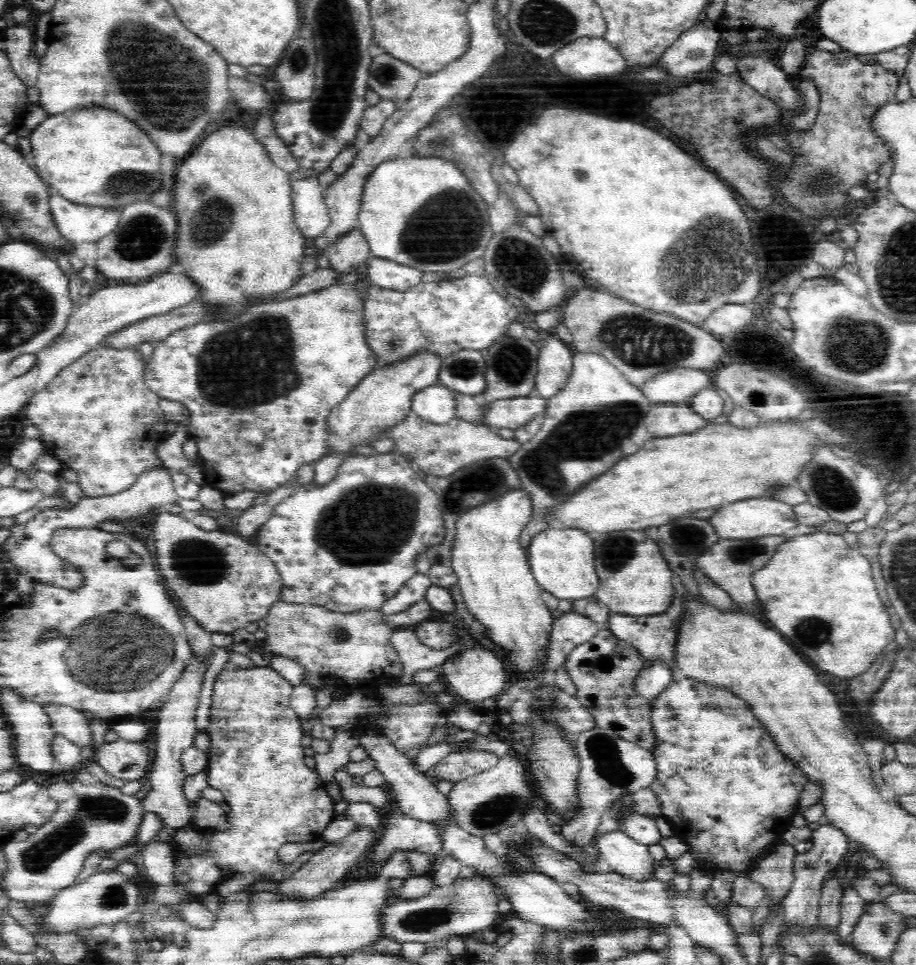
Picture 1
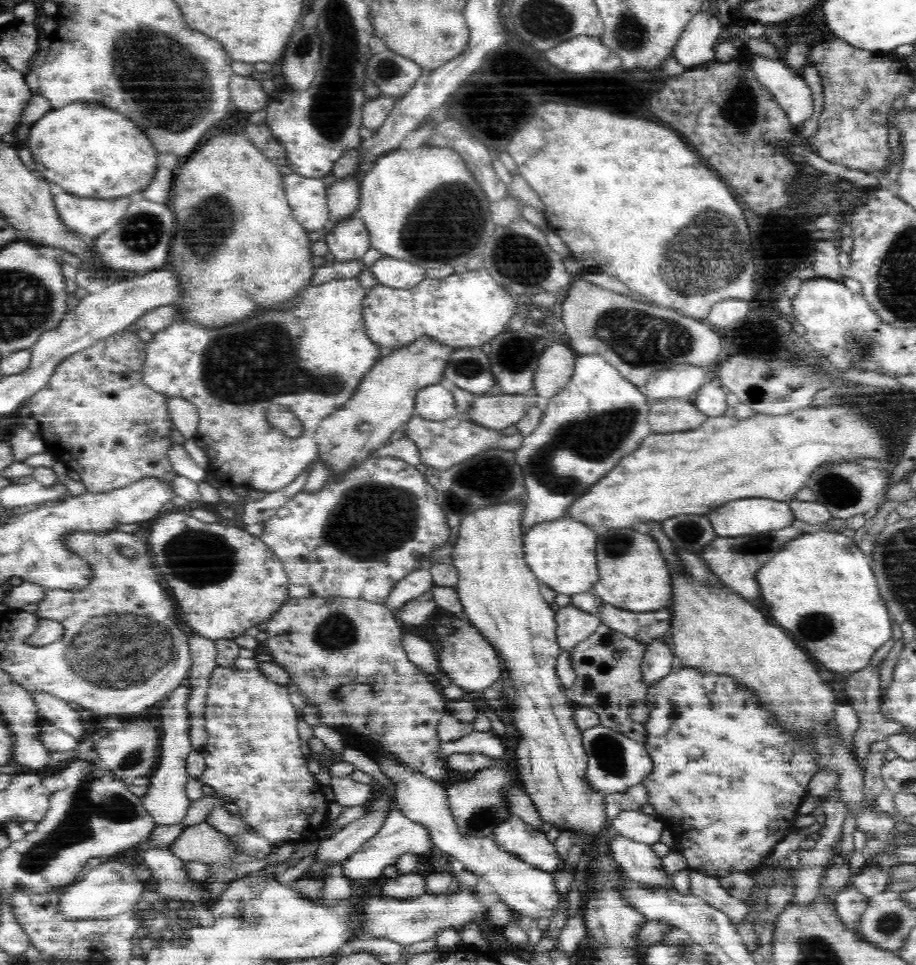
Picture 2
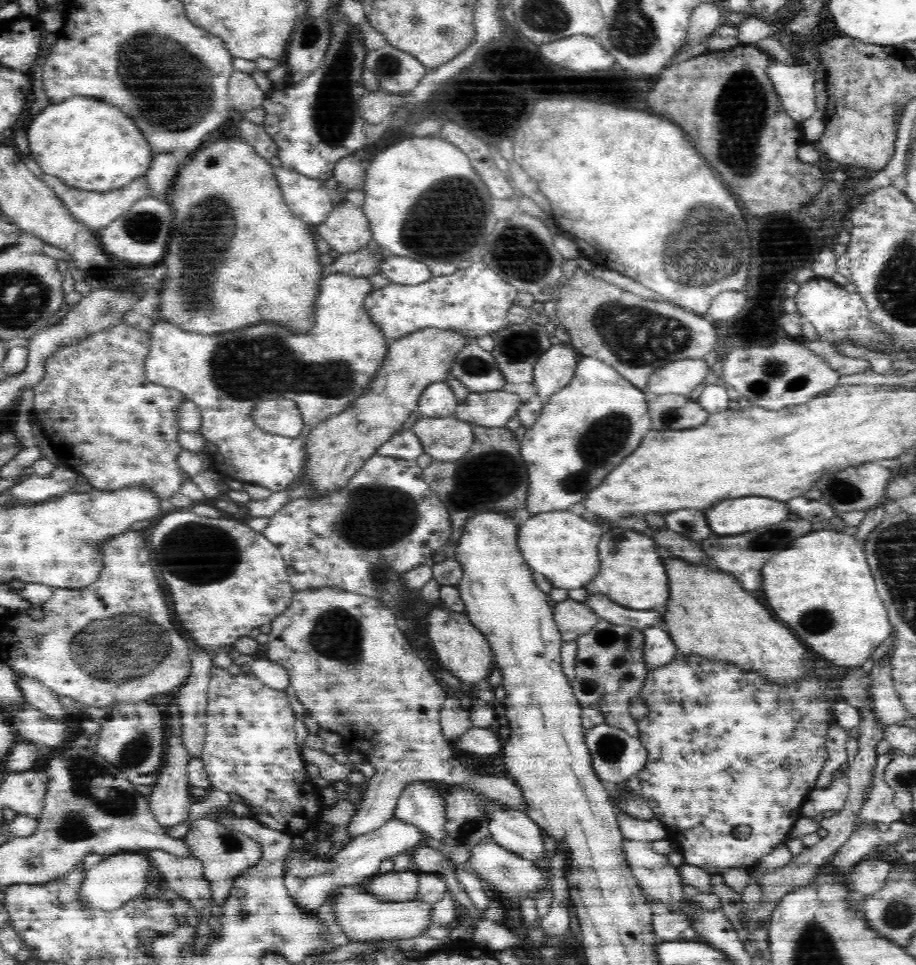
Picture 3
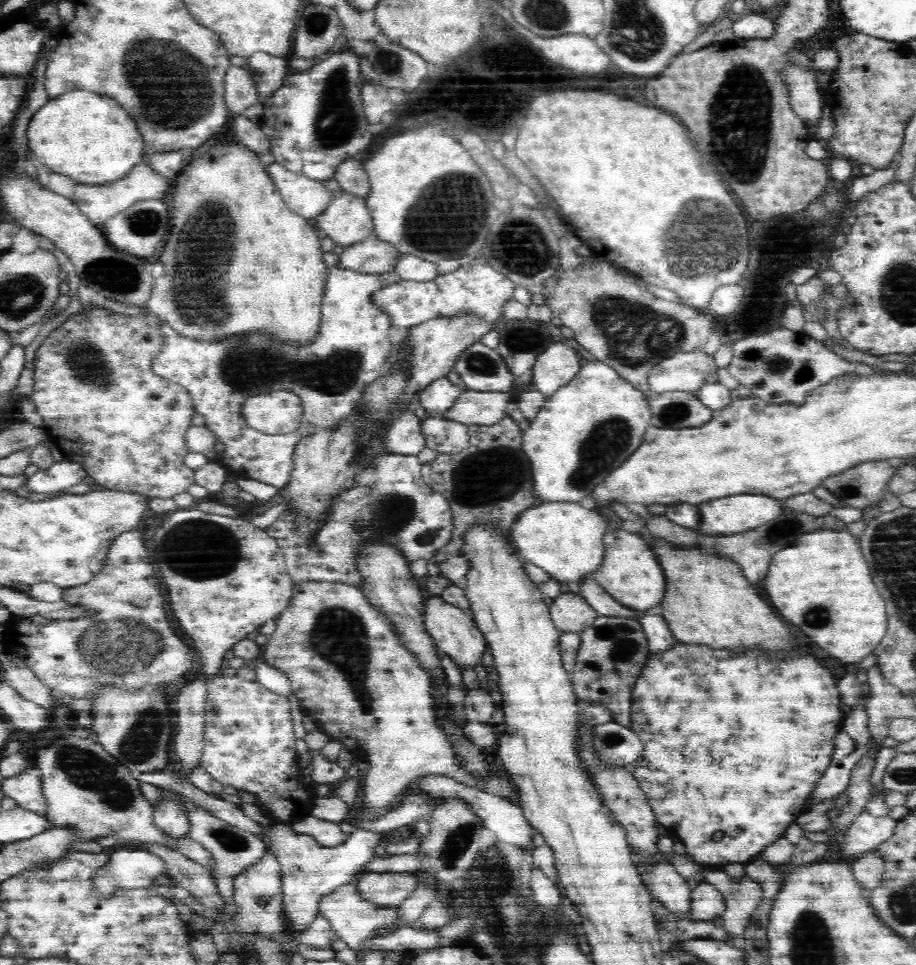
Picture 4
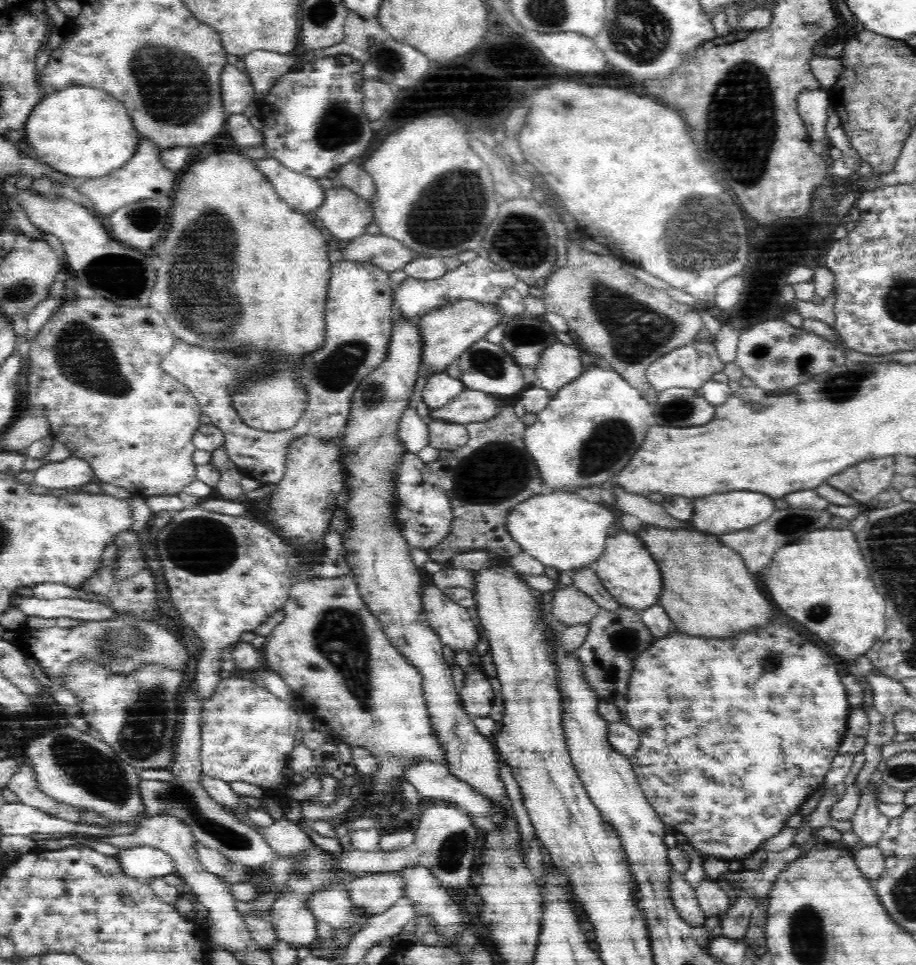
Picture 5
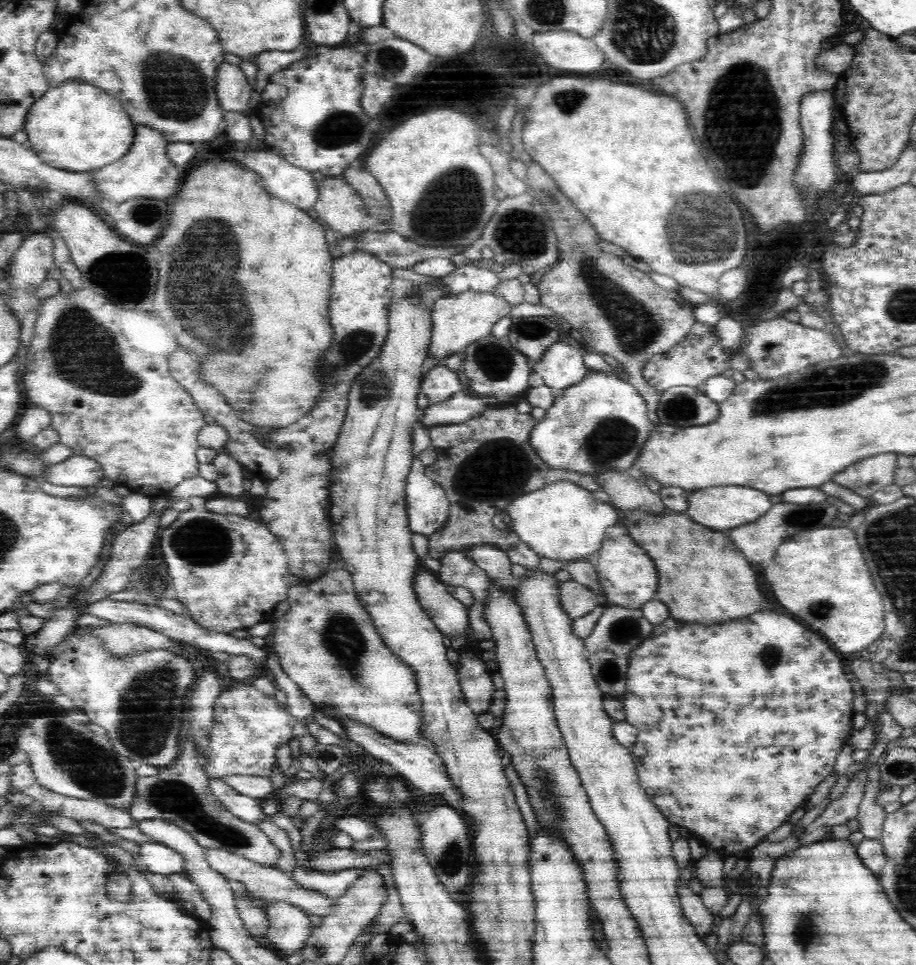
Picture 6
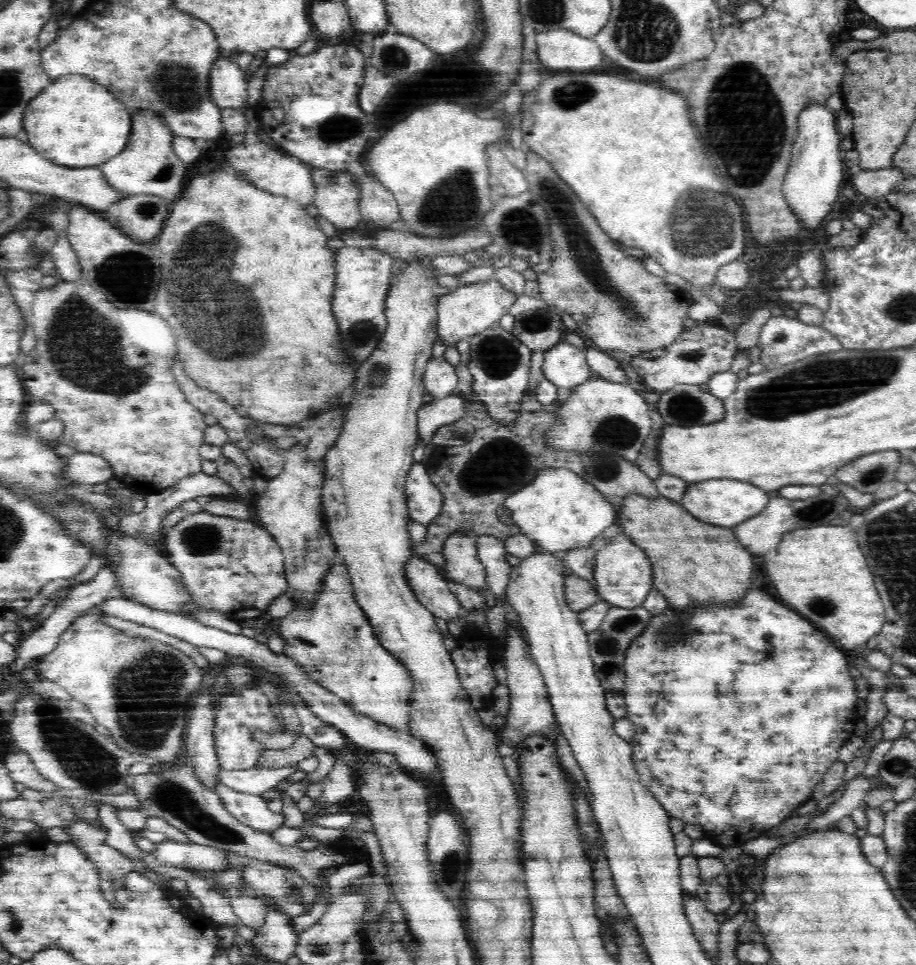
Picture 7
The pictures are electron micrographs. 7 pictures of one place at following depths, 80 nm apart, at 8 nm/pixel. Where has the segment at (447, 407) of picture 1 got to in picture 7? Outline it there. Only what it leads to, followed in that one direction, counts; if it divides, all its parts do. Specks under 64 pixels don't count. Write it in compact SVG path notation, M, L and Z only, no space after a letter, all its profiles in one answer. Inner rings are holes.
M443 357L427 362L423 378L425 392L432 398L444 398L456 393L458 376L455 367Z

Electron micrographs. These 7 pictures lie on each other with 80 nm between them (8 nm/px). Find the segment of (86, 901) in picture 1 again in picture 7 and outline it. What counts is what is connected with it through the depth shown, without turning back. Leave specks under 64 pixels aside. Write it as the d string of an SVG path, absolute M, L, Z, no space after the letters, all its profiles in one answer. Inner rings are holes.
M173 840L156 843L151 851L152 856L166 866L218 872L227 870L228 853L227 850L213 846L202 846L194 842L184 844Z

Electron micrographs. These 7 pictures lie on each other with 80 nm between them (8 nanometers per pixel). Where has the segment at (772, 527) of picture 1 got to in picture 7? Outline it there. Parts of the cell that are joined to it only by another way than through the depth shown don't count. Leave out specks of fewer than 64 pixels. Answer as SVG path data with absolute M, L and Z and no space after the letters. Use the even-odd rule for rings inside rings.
M710 477L704 481L693 481L685 489L682 504L692 516L712 525L723 525L724 528L735 527L740 522L756 516L764 510L770 496L768 492L748 481L736 480L734 477Z

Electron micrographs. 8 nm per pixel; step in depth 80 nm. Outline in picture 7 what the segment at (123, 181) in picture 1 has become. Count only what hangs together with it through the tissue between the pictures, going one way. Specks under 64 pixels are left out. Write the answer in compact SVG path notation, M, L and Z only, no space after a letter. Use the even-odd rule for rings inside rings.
M70 74L48 84L42 94L30 100L24 112L23 130L28 135L28 144L48 160L68 168L86 168L86 166L101 165L110 160L128 144L132 120L131 114L126 110L124 104L116 100L112 93L99 82L92 81L84 74Z

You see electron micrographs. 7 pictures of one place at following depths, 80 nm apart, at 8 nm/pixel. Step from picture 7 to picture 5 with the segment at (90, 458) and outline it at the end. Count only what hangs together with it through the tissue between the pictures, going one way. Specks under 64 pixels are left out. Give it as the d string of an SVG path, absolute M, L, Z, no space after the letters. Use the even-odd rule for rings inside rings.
M68 457L62 462L45 464L34 471L33 484L44 488L74 488L92 482L95 471L82 457Z

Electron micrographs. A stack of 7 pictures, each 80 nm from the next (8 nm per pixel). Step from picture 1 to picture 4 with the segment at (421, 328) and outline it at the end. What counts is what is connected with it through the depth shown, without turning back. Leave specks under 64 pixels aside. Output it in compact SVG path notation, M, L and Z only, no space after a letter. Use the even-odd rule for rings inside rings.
M483 256L457 270L438 275L434 280L414 282L402 280L376 291L371 303L391 317L394 328L411 328L438 316L456 316L460 312L472 312L483 316L496 326L503 317L504 304L513 298L515 284L504 273L498 272Z

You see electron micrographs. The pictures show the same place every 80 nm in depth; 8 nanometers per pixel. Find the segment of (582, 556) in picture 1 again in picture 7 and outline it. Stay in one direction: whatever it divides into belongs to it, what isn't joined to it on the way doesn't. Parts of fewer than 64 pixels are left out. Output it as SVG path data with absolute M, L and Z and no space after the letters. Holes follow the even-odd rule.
M566 467L540 469L531 481L506 498L505 507L510 512L510 522L522 535L551 552L590 547L594 538L617 522L616 510L606 496Z

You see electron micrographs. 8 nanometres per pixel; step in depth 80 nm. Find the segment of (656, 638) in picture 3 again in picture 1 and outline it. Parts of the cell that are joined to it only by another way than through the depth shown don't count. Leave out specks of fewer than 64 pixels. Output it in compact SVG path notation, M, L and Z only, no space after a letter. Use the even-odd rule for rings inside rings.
M646 660L643 662L642 671L634 682L634 690L646 702L650 702L661 690L664 690L672 681L674 670L663 662Z

